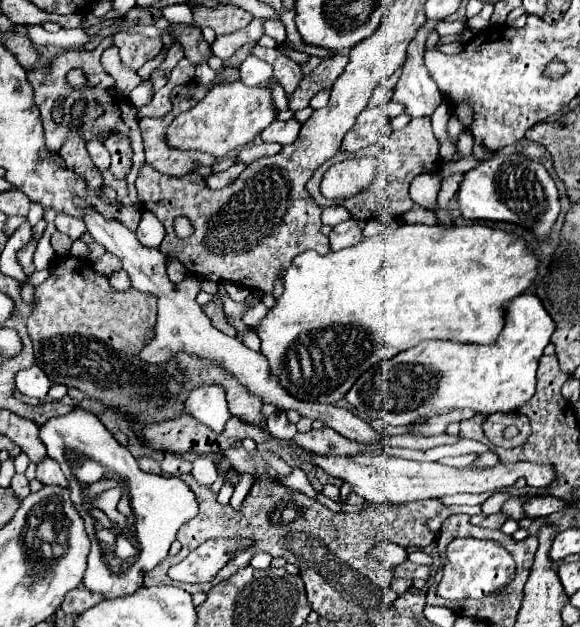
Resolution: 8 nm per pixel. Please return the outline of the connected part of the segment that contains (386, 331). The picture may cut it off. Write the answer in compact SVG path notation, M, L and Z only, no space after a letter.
M403 224L403 226L387 226L381 234L373 238L363 238L359 244L329 252L325 256L319 256L313 250L301 252L295 256L295 262L285 272L285 290L275 300L275 304L267 310L265 318L255 326L257 334L261 334L261 354L269 360L269 372L279 380L279 384L291 392L297 400L303 402L321 402L321 404L335 404L341 400L349 388L355 384L355 380L369 370L373 364L387 360L423 340L451 340L461 344L493 344L497 336L503 330L503 304L519 294L523 294L537 276L537 256L529 252L527 244L503 230L487 228L487 226L455 226L455 228L441 228L441 226L423 226L423 224Z

